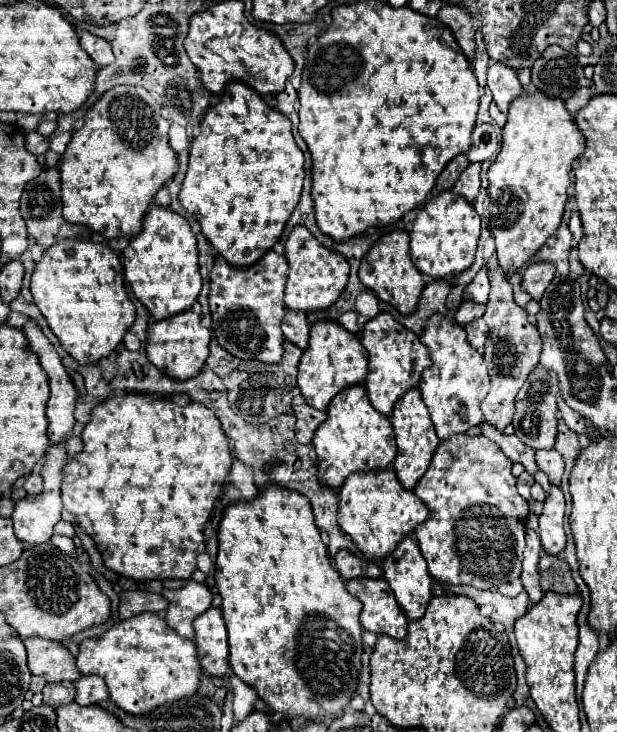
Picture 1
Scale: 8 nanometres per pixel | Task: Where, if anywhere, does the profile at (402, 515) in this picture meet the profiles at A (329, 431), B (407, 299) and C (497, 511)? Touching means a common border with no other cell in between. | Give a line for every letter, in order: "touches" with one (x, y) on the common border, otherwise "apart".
A: touches (362, 470)
B: apart
C: touches (426, 506)

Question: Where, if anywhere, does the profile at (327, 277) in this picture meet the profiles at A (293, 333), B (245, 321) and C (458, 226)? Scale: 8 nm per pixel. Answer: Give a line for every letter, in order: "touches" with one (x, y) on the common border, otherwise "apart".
A: touches (296, 310)
B: touches (285, 281)
C: apart

